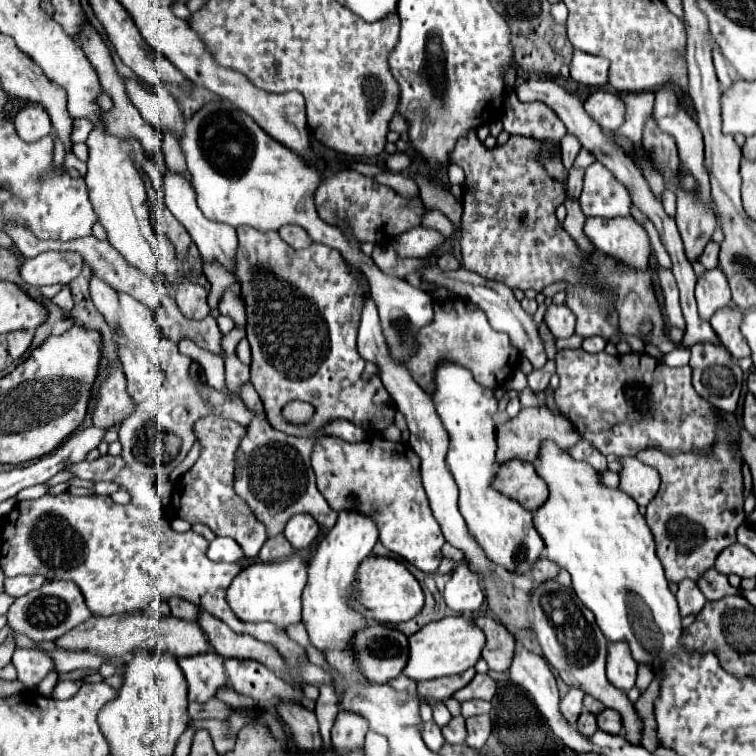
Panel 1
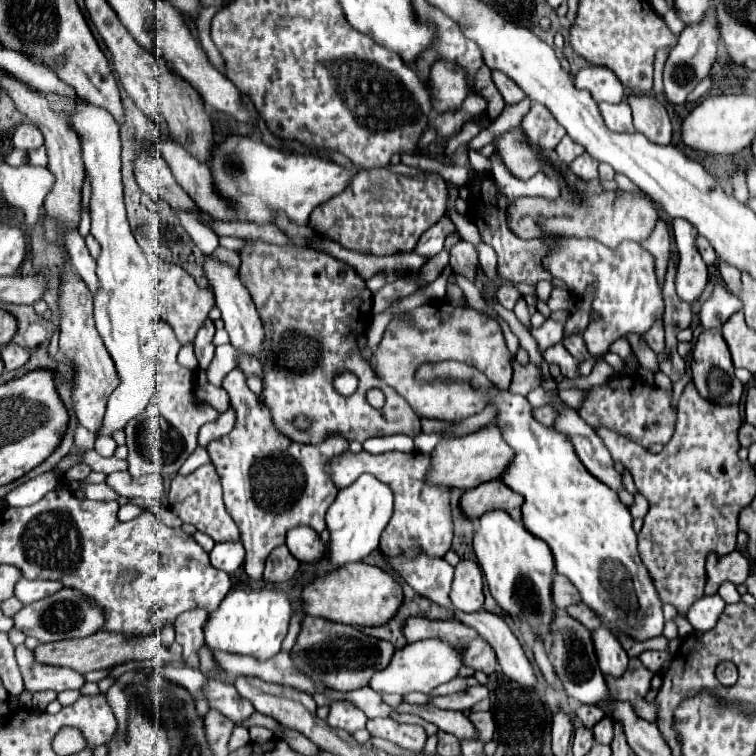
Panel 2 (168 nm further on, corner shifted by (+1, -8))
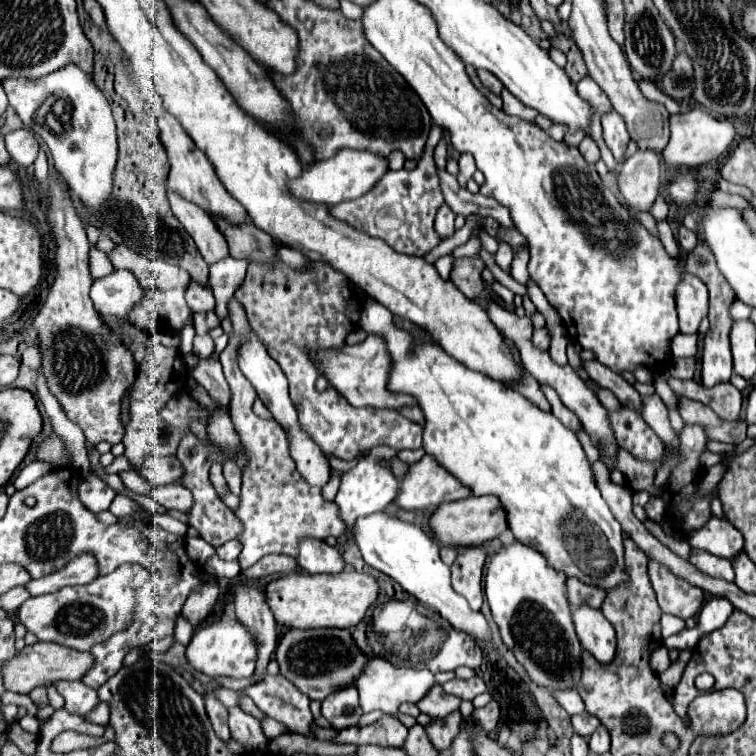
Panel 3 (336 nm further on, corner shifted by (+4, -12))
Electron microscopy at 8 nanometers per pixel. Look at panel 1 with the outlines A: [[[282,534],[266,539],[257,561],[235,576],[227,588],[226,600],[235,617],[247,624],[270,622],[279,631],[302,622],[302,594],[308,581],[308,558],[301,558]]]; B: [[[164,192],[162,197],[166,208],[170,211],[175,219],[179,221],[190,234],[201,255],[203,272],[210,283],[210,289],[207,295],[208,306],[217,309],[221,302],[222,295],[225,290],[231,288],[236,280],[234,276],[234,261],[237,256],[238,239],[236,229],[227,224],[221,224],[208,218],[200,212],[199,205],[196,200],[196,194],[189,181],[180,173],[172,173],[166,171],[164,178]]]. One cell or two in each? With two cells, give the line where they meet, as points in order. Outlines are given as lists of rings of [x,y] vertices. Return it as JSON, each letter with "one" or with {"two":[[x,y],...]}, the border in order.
{"A":{"two":[[294,553],[280,560],[268,562],[257,560]]},"B":{"two":[[202,263],[204,261],[218,261],[233,275]]}}

